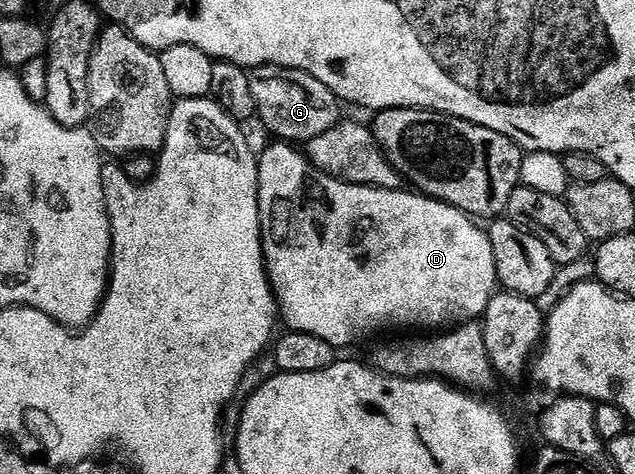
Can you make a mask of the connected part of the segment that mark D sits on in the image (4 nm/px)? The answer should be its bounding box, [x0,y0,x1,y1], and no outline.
[257,142,499,350]

